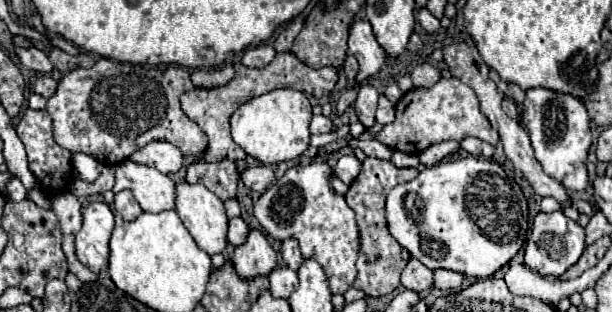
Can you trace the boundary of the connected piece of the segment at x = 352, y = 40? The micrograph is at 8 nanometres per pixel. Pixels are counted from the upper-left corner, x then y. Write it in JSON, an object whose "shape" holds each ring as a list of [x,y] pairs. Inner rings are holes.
{"shape":[[[356,21],[350,27],[350,35],[348,35],[348,51],[358,59],[358,75],[356,75],[356,85],[370,79],[372,75],[376,75],[388,55],[382,49],[382,45],[376,41],[374,33],[372,33],[372,25],[368,21]]]}

